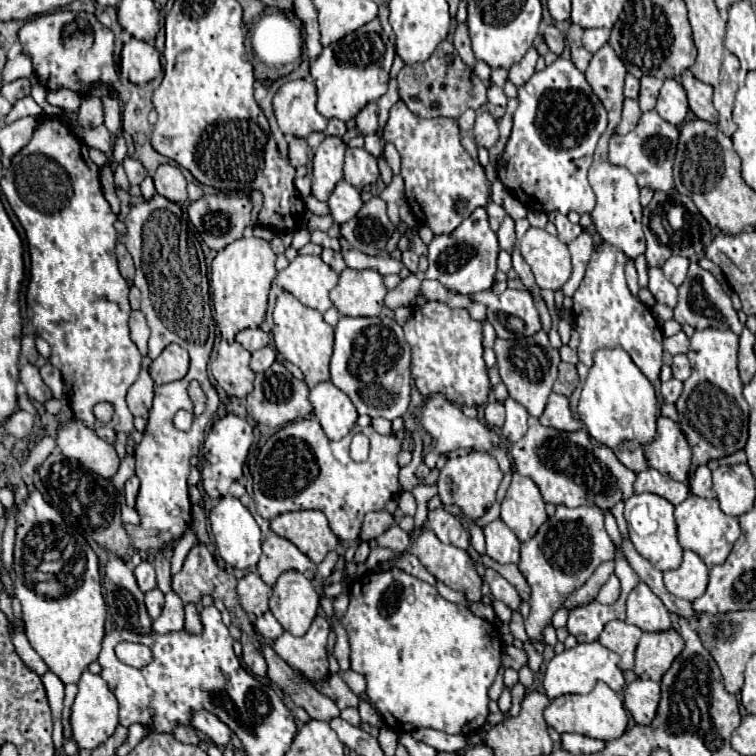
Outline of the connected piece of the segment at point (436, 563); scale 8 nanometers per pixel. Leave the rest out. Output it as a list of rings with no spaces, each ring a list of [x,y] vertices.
[[[423,529],[419,539],[407,549],[417,555],[425,569],[447,587],[465,595],[467,601],[481,601],[481,577],[465,549],[445,545],[431,529]]]

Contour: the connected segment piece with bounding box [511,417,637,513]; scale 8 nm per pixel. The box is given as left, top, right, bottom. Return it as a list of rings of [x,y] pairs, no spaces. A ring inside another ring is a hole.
[[[529,417],[529,431],[523,439],[513,443],[511,457],[515,461],[515,471],[537,483],[545,503],[571,509],[579,505],[595,505],[607,513],[619,501],[627,501],[633,495],[637,475],[629,471],[609,447],[595,447],[585,429],[565,433],[553,427],[543,427],[537,417]]]

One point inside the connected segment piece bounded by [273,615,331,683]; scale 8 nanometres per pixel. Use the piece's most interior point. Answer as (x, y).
(308, 654)

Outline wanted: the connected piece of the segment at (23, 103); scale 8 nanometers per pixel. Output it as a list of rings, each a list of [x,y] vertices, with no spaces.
[[[23,97],[23,99],[19,99],[19,101],[13,105],[11,113],[5,117],[5,123],[11,125],[13,121],[17,121],[17,119],[21,119],[21,117],[27,117],[27,115],[33,115],[33,117],[39,117],[39,115],[41,115],[41,107],[33,101],[33,97]]]

